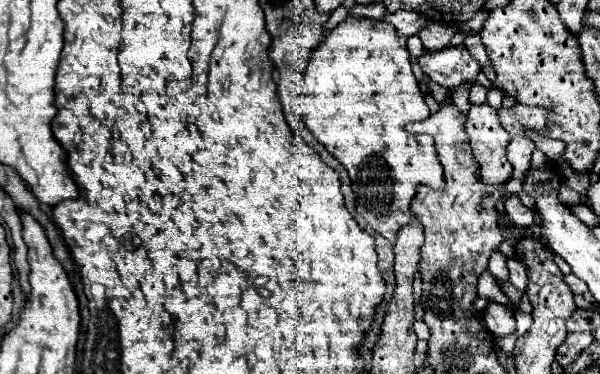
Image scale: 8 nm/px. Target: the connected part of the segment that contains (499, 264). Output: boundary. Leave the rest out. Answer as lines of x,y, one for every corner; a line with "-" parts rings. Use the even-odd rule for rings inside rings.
495,251
489,259
487,271
495,277
497,283
505,283
509,279
509,269
507,269
507,257
501,251

